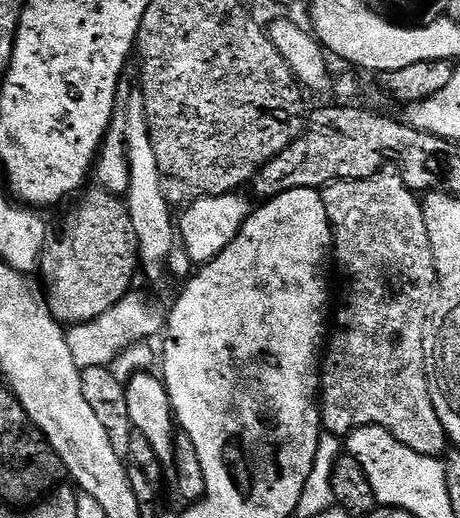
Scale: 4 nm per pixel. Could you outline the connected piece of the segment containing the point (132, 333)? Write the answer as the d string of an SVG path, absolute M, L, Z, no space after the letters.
M130 289L123 300L119 300L114 308L103 312L102 316L81 322L66 331L71 358L77 367L85 369L109 366L121 351L137 342L151 340L155 335L158 337L168 326L168 305L165 306L155 295L137 289Z

